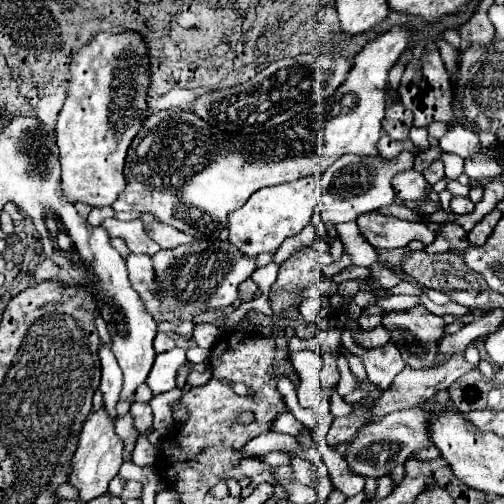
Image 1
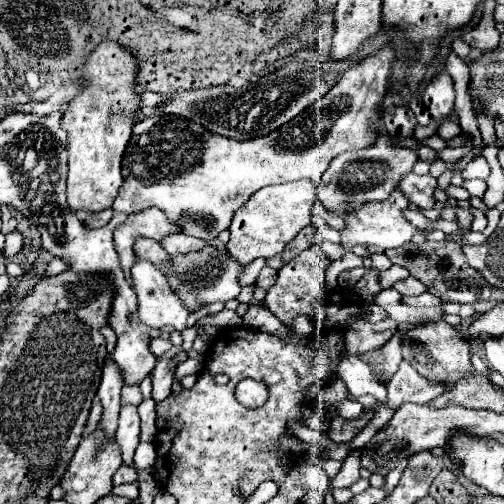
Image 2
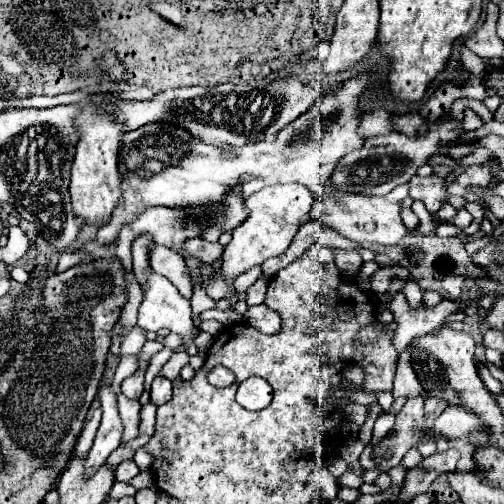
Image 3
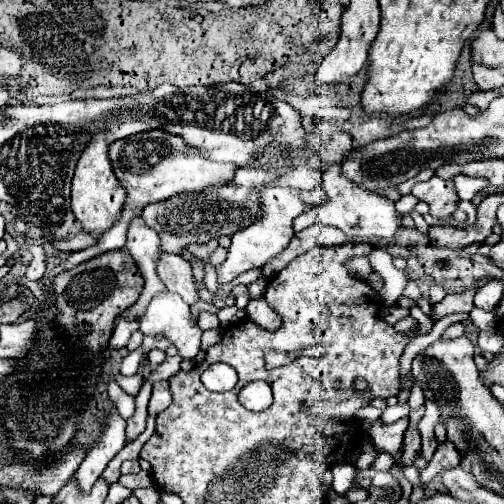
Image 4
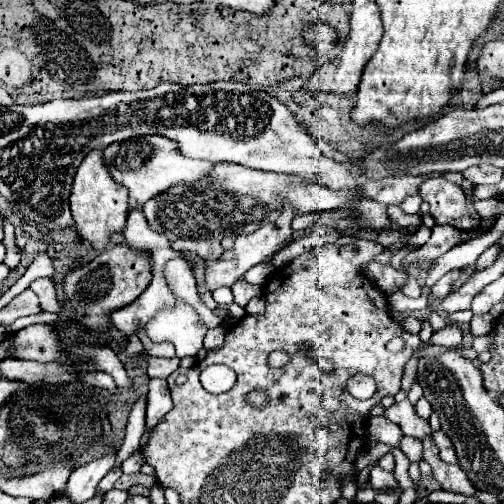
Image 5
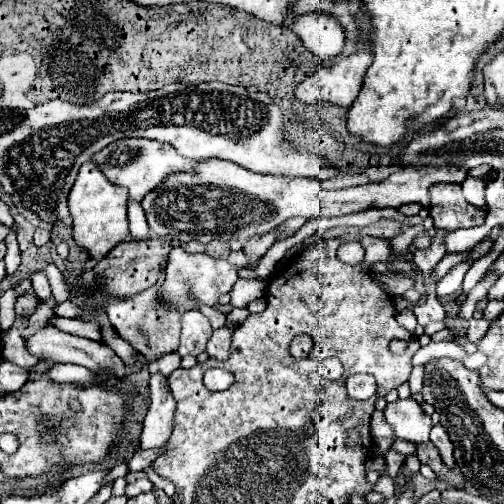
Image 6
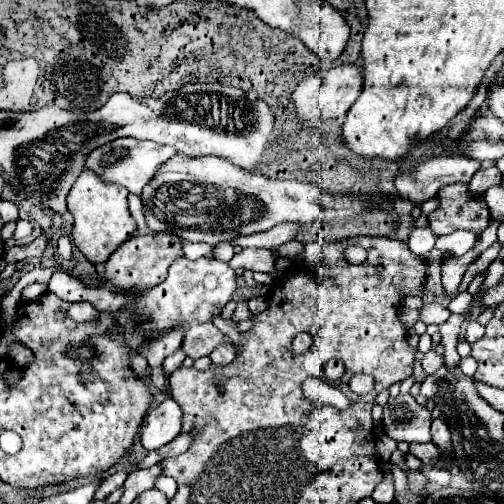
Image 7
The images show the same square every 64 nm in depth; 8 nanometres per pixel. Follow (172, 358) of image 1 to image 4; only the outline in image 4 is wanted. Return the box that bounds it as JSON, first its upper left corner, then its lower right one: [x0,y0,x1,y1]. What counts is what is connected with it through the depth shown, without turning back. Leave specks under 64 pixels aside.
[148,382,172,414]

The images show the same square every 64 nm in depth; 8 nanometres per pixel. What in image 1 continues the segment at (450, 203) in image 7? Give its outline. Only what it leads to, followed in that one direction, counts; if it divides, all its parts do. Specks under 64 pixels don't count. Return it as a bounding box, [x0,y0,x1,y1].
[392,170,432,200]

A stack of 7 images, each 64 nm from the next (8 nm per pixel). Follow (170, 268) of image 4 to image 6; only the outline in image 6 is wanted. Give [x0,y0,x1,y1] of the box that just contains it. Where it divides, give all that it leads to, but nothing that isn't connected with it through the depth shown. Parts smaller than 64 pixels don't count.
[202,306,226,328]

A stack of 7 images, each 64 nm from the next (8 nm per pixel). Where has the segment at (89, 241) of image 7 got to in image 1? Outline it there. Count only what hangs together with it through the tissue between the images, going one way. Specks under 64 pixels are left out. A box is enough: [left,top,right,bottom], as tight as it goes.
[56,32,148,206]

